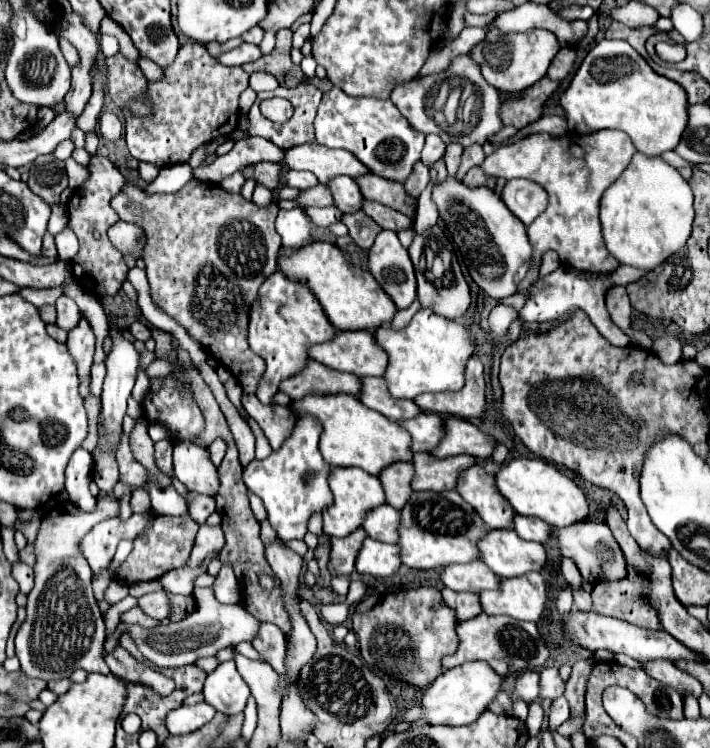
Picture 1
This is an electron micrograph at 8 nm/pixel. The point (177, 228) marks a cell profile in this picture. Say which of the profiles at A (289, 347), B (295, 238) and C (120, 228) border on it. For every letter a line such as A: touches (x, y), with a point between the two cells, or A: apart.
A: touches (247, 333)
B: touches (275, 228)
C: touches (134, 223)

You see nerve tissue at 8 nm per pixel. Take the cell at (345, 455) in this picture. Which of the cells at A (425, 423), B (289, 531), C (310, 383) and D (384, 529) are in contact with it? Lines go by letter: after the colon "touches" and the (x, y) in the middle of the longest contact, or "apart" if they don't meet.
A: touches (409, 433)
B: touches (320, 435)
C: touches (327, 393)
D: apart

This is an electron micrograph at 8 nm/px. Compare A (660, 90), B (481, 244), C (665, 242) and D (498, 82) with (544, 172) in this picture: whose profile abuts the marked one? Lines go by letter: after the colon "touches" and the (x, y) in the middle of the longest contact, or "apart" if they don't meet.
A: touches (607, 128)
B: touches (531, 257)
C: touches (599, 218)
D: apart

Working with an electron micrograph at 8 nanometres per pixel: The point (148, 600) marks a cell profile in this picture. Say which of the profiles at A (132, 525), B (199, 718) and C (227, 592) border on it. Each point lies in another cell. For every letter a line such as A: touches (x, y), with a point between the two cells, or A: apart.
A: apart
B: apart
C: apart

